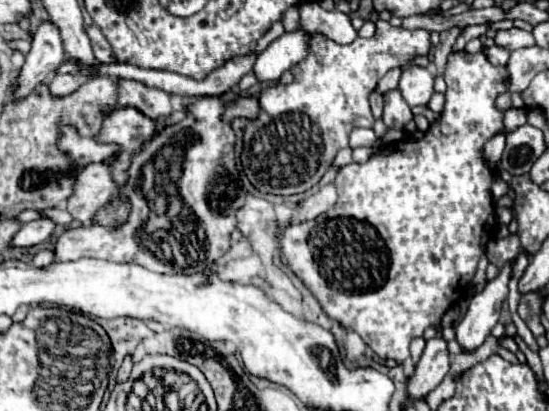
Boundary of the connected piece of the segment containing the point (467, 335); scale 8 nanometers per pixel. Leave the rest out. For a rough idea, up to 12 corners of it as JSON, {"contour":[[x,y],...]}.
{"contour":[[511,265],[471,297],[455,329],[465,353],[481,347],[499,321]]}

